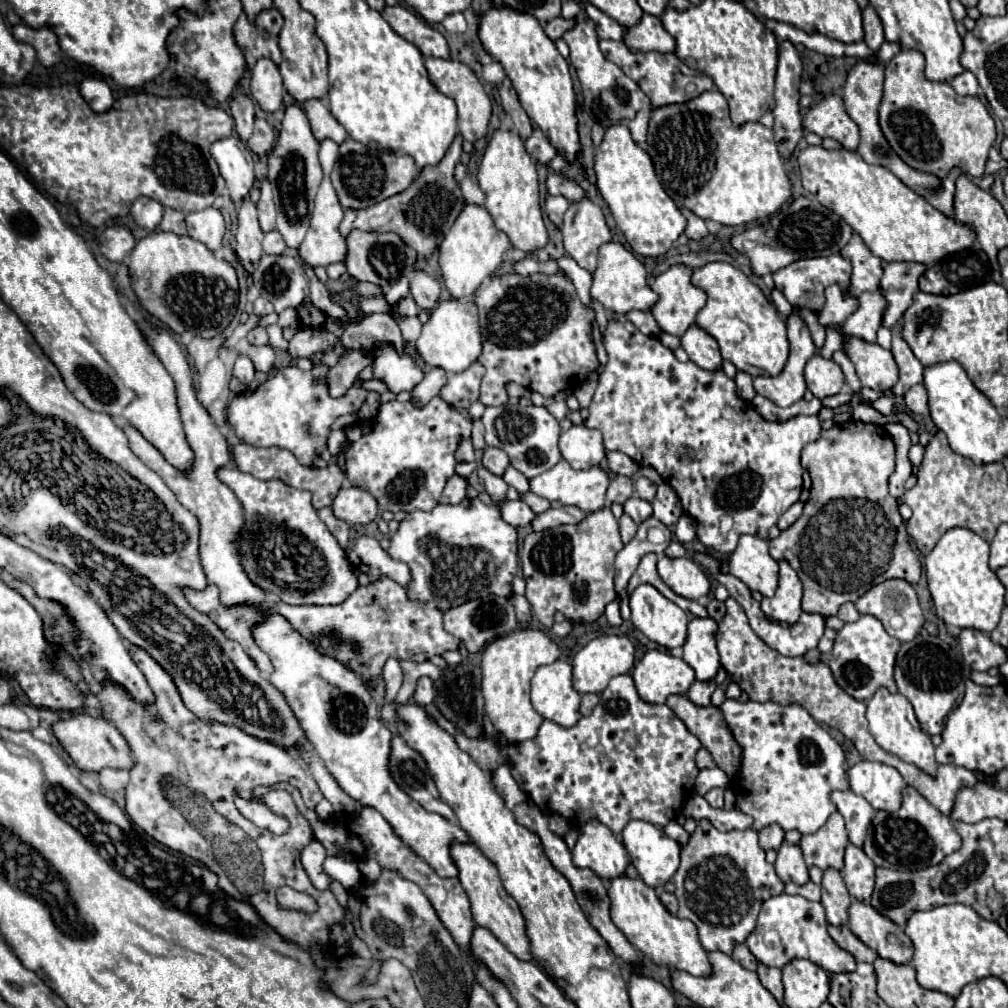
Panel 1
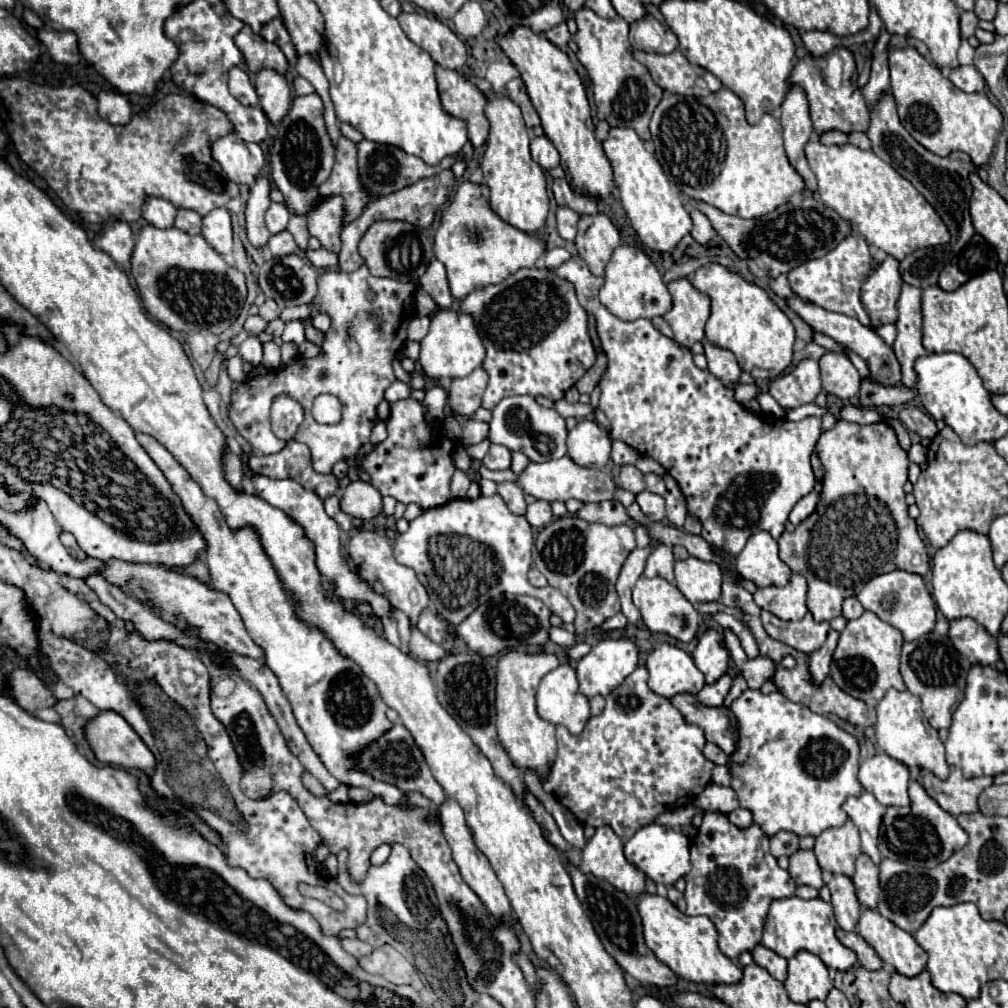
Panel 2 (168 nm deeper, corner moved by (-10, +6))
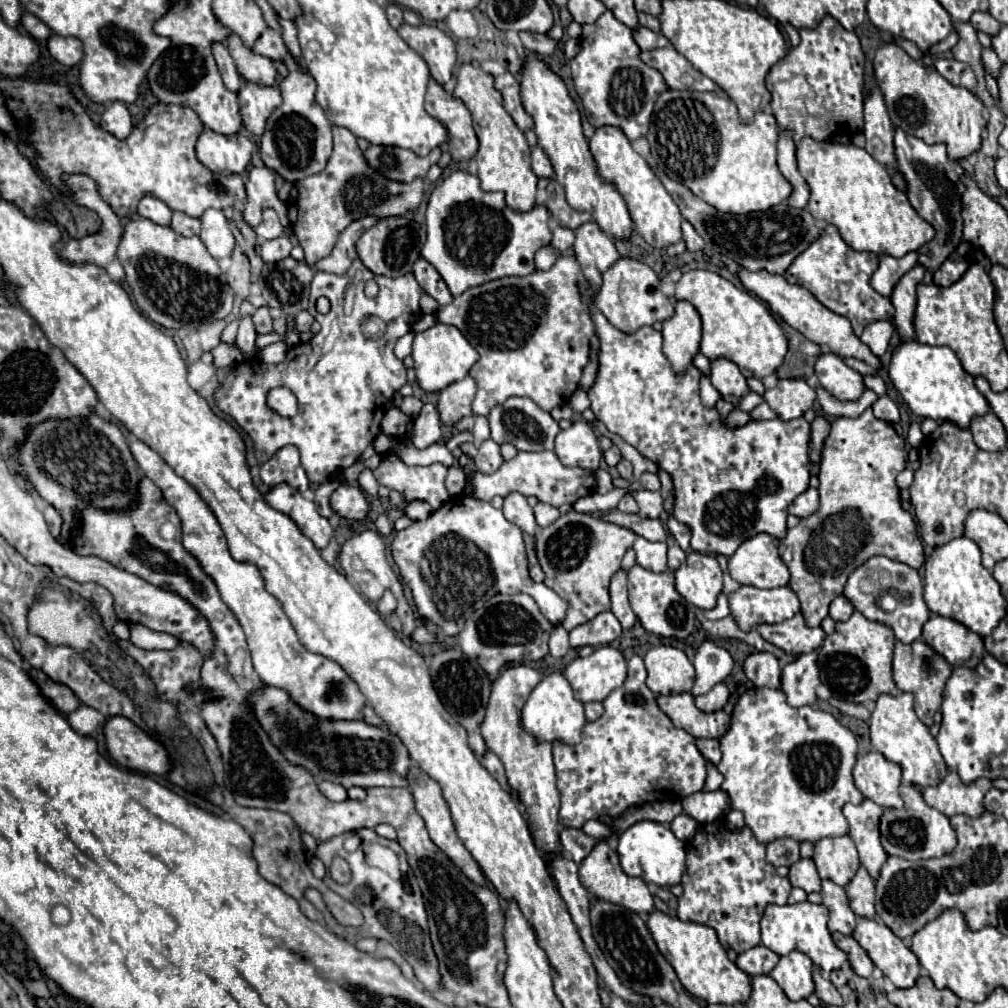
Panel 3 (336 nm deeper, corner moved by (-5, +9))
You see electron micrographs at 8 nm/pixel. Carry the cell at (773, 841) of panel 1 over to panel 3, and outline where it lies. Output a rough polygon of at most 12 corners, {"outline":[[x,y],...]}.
{"outline":[[781,838],[767,844],[767,862],[775,868],[801,860],[799,844]]}

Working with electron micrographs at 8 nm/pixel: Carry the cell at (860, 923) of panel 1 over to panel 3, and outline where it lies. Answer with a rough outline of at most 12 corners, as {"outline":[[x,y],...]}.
{"outline":[[859,918],[853,938],[897,988],[917,956],[885,924]]}

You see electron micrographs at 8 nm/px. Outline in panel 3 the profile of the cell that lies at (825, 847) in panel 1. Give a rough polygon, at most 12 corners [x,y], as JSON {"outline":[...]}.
{"outline":[[851,836],[815,844],[819,876],[847,886],[859,864]]}

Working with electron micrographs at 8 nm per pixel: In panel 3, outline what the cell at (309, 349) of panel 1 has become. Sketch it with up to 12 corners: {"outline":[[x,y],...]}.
{"outline":[[309,312],[295,316],[297,332],[305,334],[311,330],[313,316]]}

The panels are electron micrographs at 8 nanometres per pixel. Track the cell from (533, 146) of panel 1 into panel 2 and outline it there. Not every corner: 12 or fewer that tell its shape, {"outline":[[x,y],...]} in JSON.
{"outline":[[546,135],[530,141],[532,159],[542,169],[560,165],[560,155]]}

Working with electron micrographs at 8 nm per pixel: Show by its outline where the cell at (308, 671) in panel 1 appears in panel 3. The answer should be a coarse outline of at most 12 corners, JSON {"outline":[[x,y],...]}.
{"outline":[[147,444],[129,448],[183,522],[265,684],[331,720],[365,696],[305,650],[259,568],[231,558],[209,506]]}

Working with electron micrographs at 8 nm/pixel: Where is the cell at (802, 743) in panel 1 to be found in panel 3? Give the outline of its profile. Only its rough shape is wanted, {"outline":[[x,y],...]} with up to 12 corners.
{"outline":[[747,690],[721,790],[761,844],[849,832],[857,740]]}

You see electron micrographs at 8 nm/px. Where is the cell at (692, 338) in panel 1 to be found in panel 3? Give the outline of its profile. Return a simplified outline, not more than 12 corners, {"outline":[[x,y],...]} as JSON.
{"outline":[[729,360],[711,362],[711,384],[723,396],[743,398],[745,376]]}

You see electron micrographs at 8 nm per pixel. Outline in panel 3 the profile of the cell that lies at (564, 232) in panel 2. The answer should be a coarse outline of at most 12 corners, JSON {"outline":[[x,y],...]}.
{"outline":[[553,228],[551,246],[565,252],[575,242],[575,232]]}

